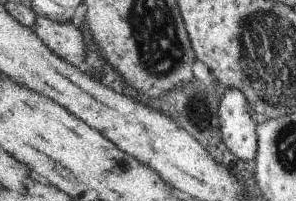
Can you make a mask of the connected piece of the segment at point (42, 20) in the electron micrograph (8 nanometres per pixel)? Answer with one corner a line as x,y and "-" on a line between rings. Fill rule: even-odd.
36,17
32,30
58,58
77,67
85,57
83,35
71,22
54,22
46,17

